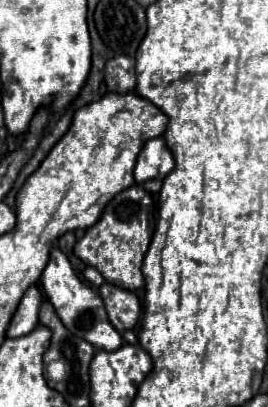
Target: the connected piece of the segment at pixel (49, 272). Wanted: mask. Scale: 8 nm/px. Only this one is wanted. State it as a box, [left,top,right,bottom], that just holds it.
[41,248,123,352]

